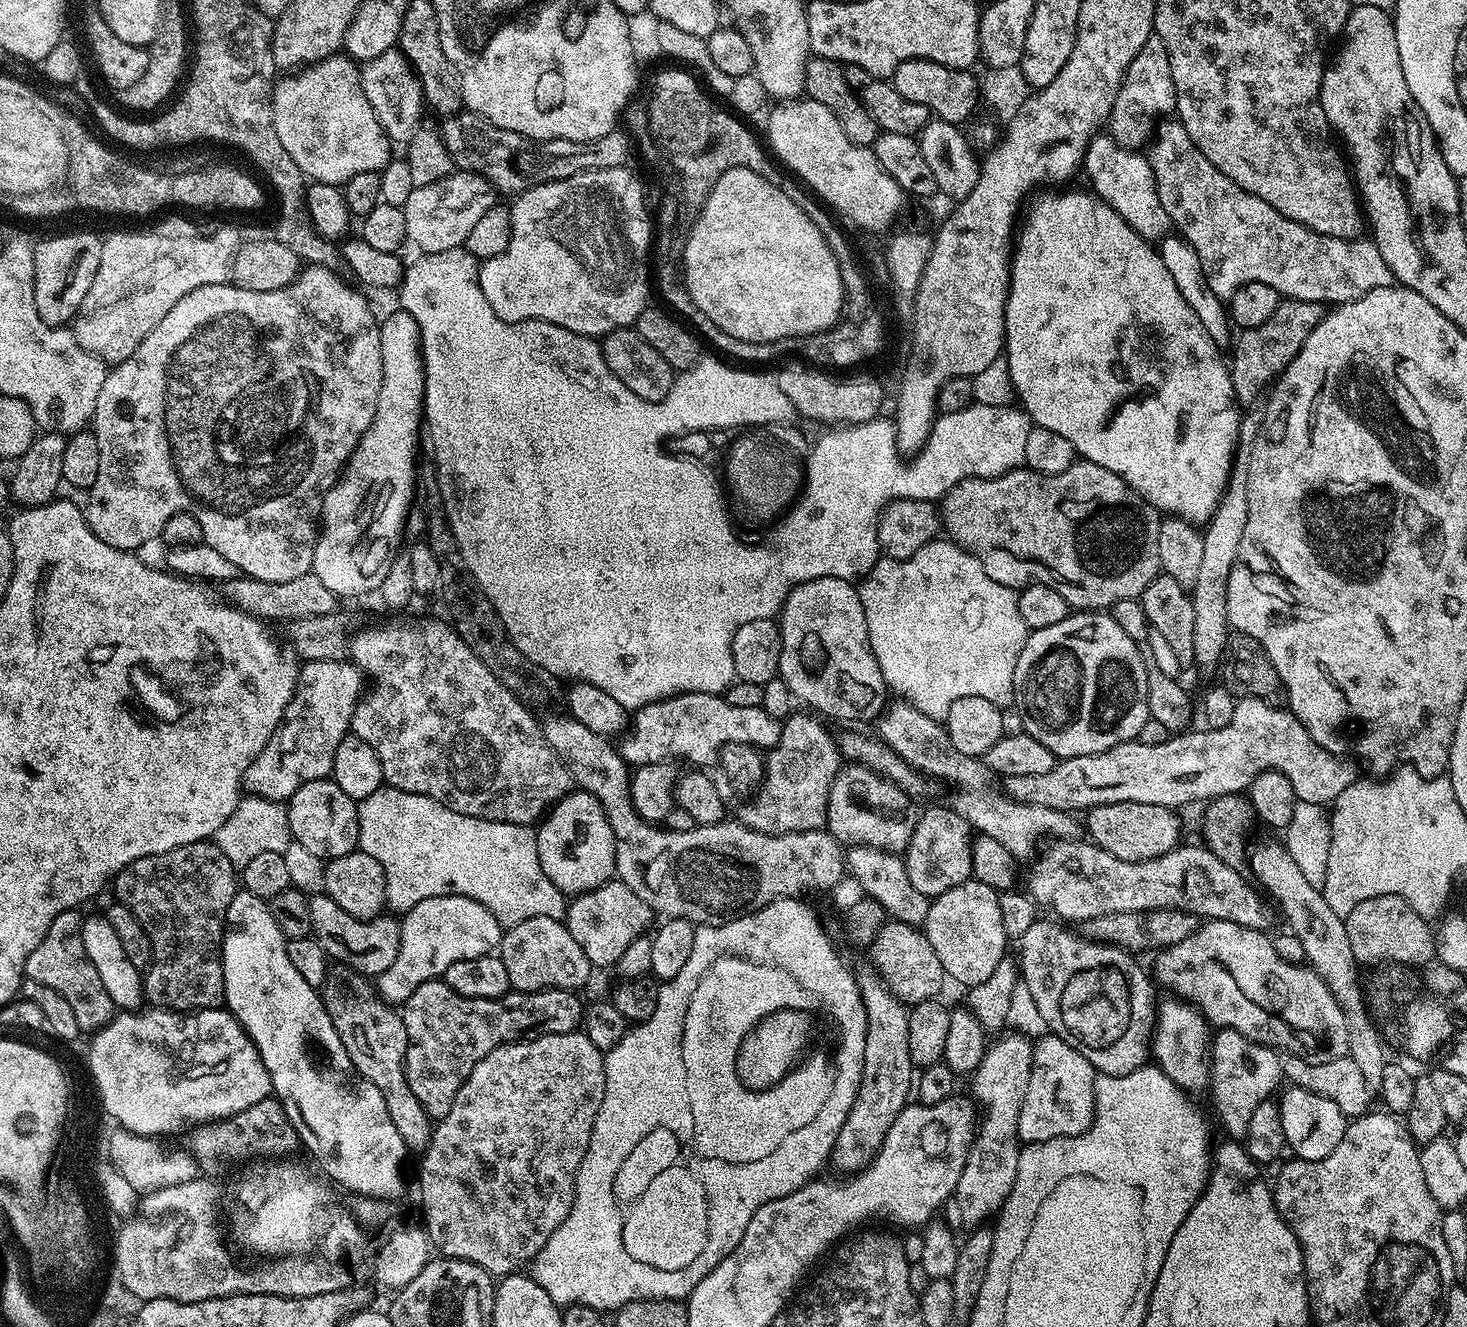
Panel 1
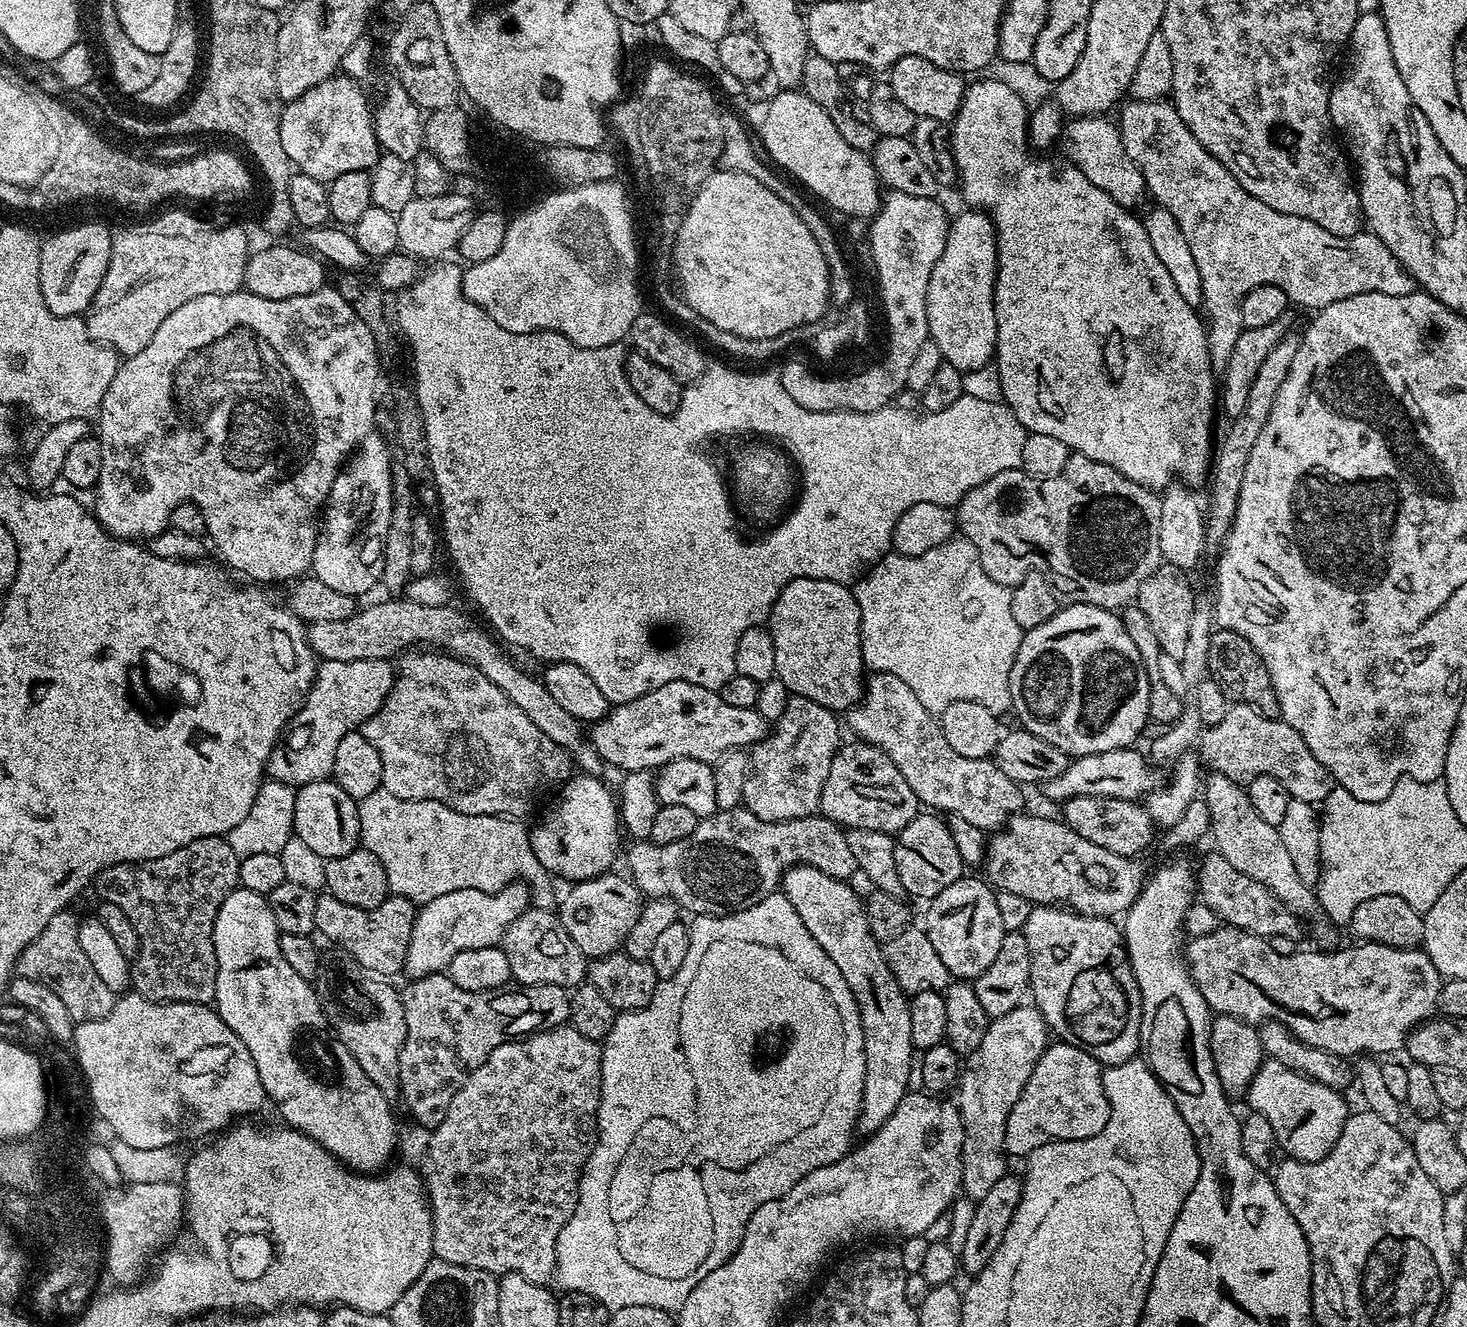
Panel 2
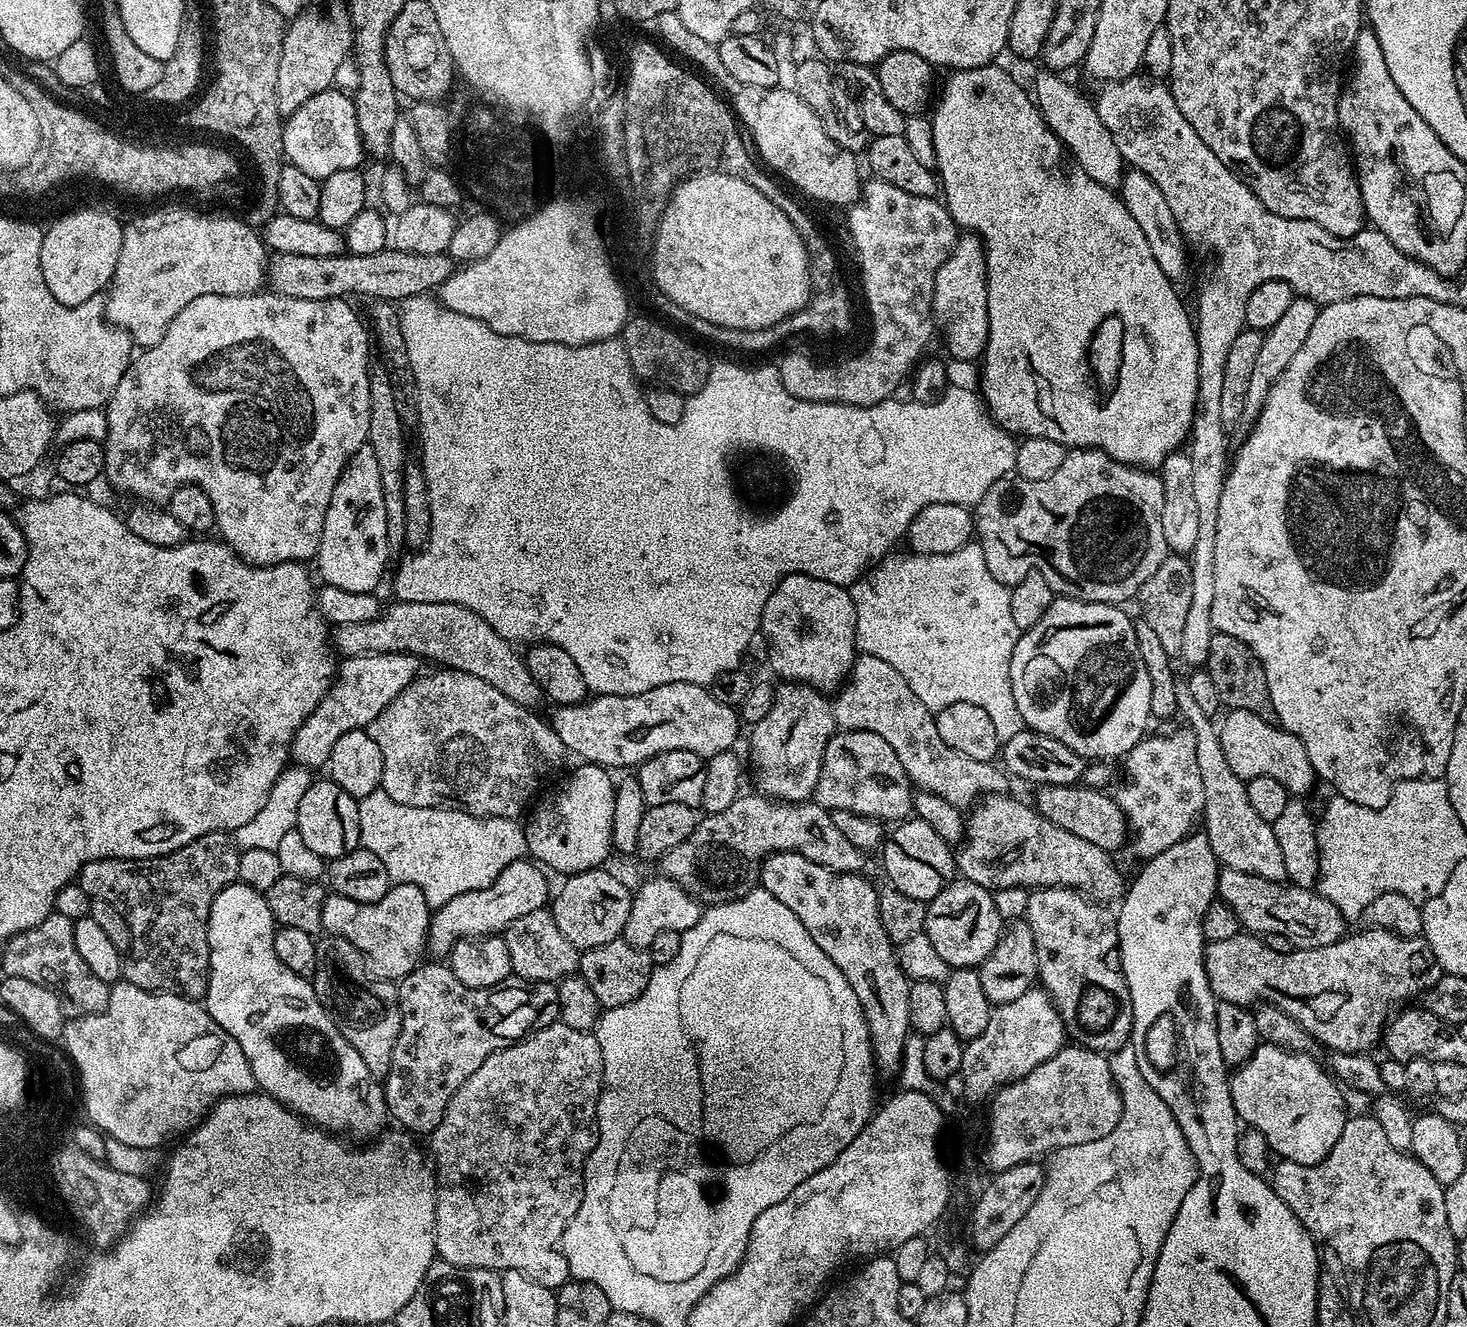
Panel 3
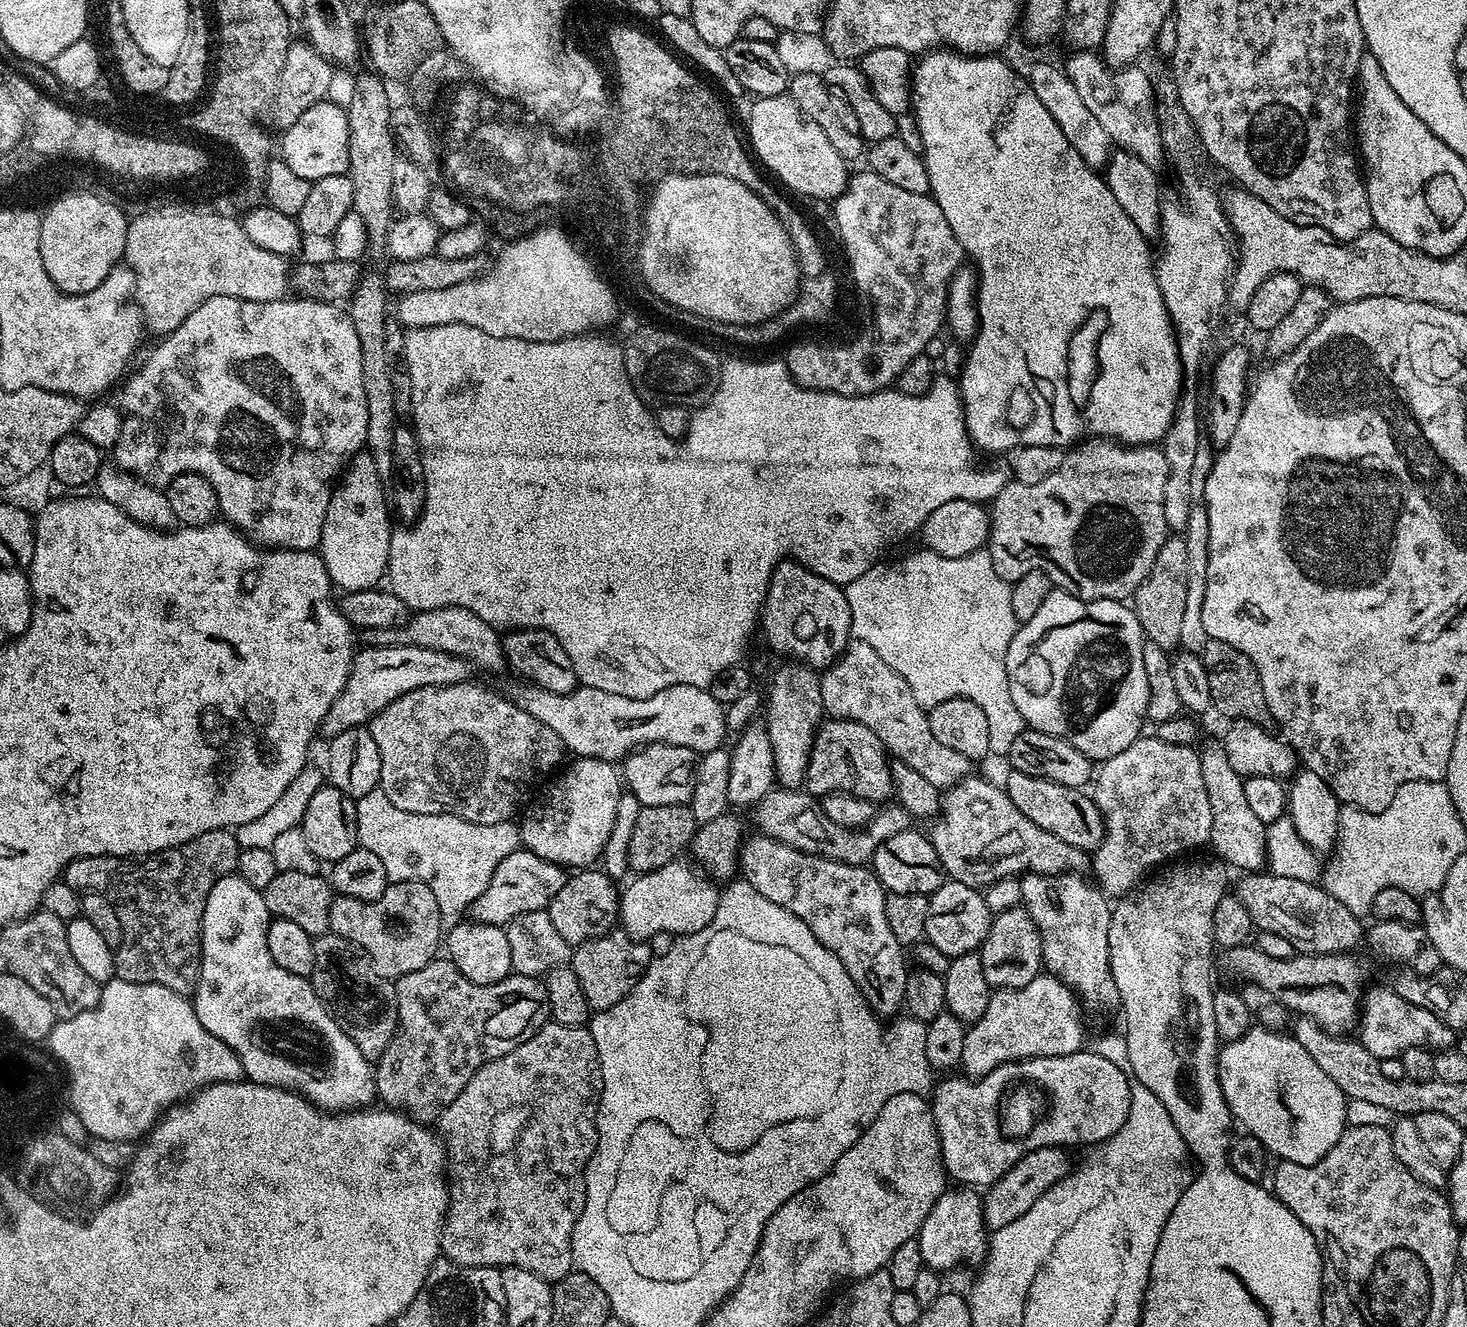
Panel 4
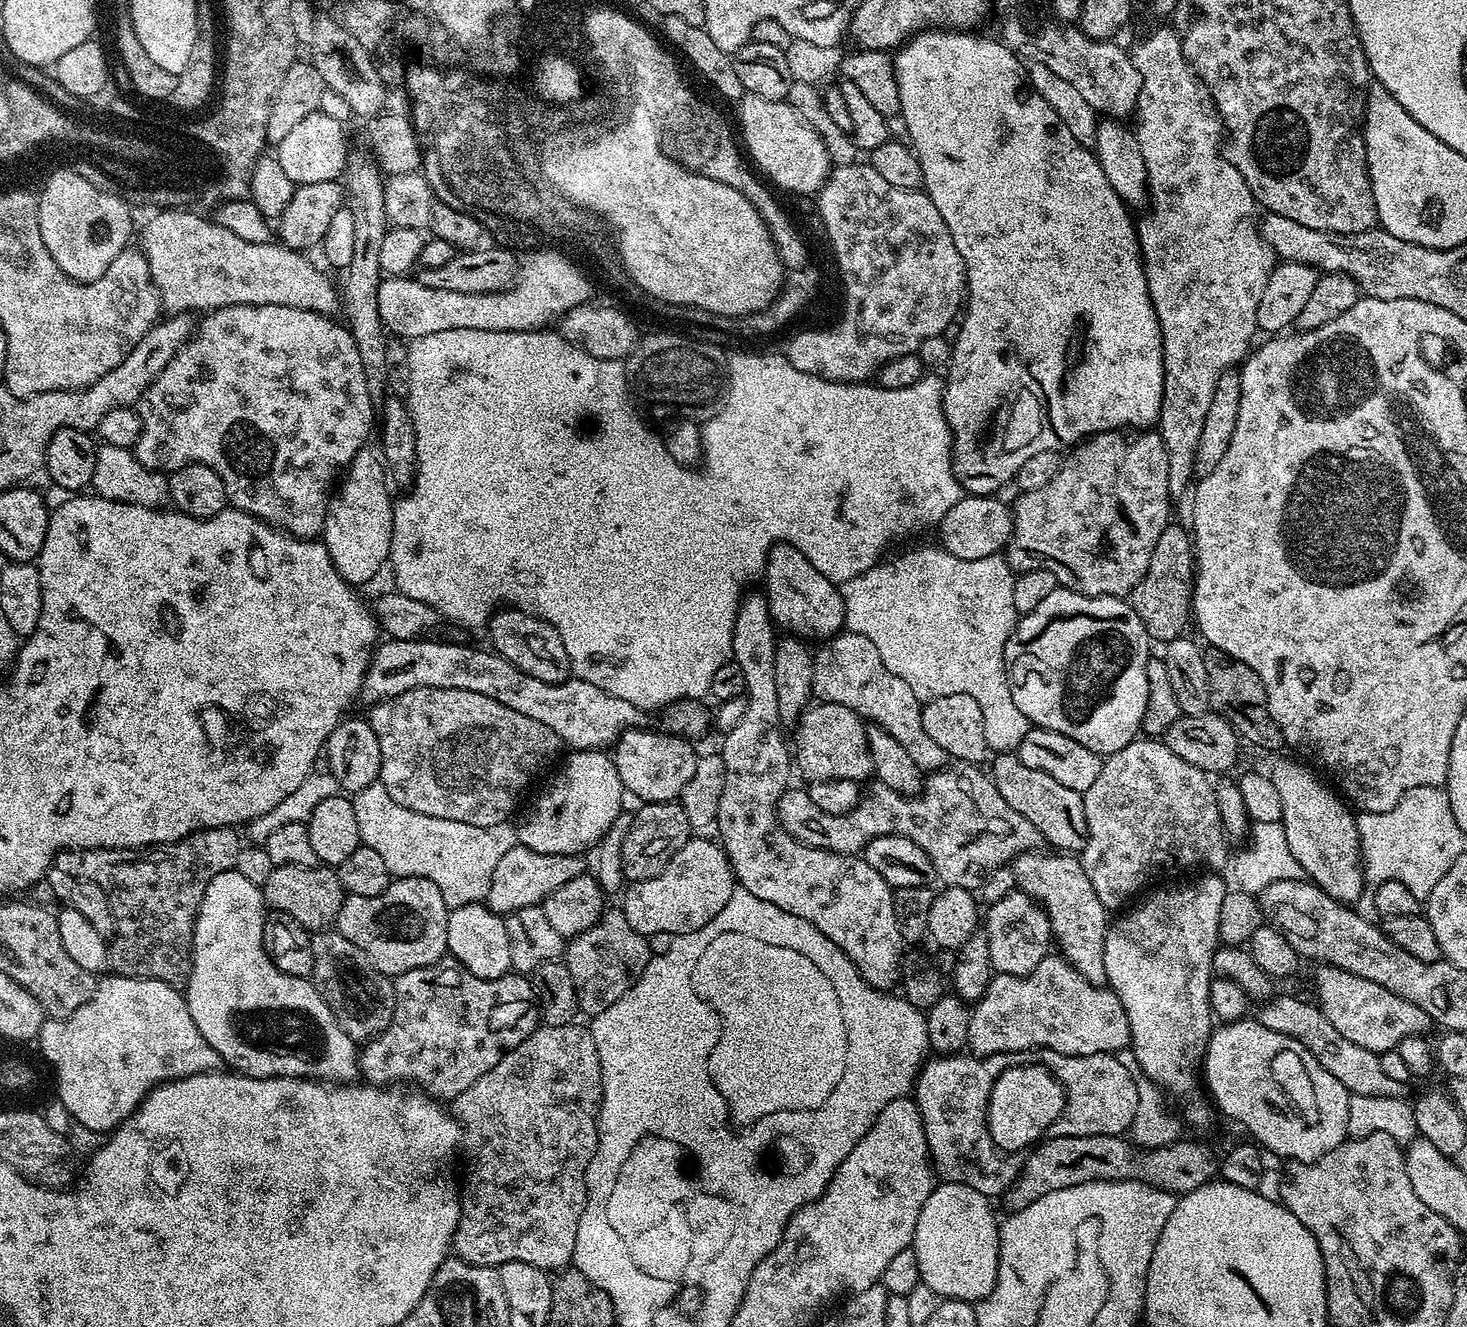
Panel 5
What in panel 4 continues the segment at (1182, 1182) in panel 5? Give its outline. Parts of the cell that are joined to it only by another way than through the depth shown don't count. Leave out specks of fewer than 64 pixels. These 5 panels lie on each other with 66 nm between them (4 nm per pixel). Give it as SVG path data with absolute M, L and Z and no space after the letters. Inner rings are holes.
M1034 1148L1025 1151L1024 1156L1018 1158L1018 1162L1014 1162L1014 1166L1010 1166L1010 1170L1002 1174L1002 1178L998 1178L998 1182L986 1189L980 1205L984 1226L989 1233L1002 1230L1002 1226L1010 1226L1010 1222L1022 1218L1022 1214L1026 1214L1026 1210L1030 1210L1030 1206L1034 1206L1034 1202L1038 1202L1038 1198L1042 1198L1042 1194L1050 1190L1050 1186L1054 1186L1073 1171L1074 1160L1072 1164L1066 1153L1064 1148Z

